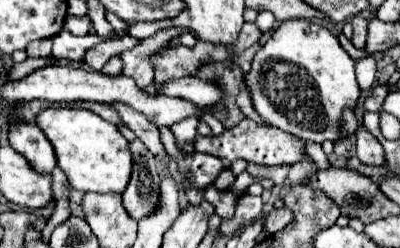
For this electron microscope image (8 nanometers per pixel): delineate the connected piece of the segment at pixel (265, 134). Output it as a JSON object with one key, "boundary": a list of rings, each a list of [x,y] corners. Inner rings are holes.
{"boundary":[[[241,120],[235,128],[225,130],[221,136],[195,136],[193,140],[195,152],[201,154],[211,154],[221,160],[227,160],[229,164],[235,160],[247,160],[247,162],[257,162],[263,166],[275,166],[275,164],[295,164],[305,158],[305,144],[303,140],[275,128],[275,126],[261,126],[253,120]]]}

